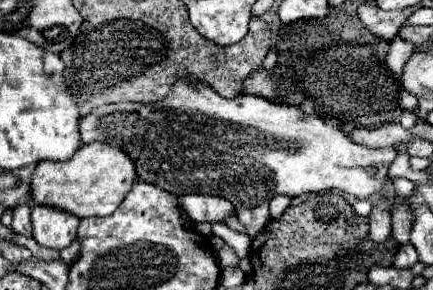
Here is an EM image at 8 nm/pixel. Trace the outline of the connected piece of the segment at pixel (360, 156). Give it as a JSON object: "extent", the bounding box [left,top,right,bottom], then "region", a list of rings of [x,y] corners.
{"extent":[79,82,397,238],"region":[[[177,82],[173,86],[173,92],[167,94],[167,98],[161,102],[161,106],[157,102],[155,106],[109,104],[109,106],[95,108],[91,114],[87,114],[85,118],[79,120],[79,134],[81,134],[81,142],[83,144],[89,144],[93,140],[99,140],[99,142],[107,142],[107,144],[113,144],[113,146],[125,150],[133,158],[133,162],[137,166],[137,172],[139,172],[139,180],[143,180],[143,182],[155,184],[155,186],[159,186],[159,188],[163,188],[163,190],[167,190],[167,192],[171,192],[175,196],[183,196],[183,194],[211,194],[211,196],[221,196],[221,198],[229,200],[235,206],[235,212],[239,214],[239,222],[245,224],[247,234],[251,238],[255,234],[259,234],[259,230],[263,230],[263,226],[267,226],[267,206],[269,206],[269,200],[275,194],[285,192],[289,196],[301,196],[301,194],[307,194],[307,192],[325,192],[325,190],[339,188],[343,194],[349,194],[349,196],[355,196],[355,198],[369,198],[371,194],[383,190],[383,182],[387,180],[387,170],[389,170],[391,162],[397,156],[397,150],[395,148],[371,150],[371,148],[359,146],[359,144],[351,142],[347,138],[347,134],[341,132],[337,126],[331,126],[331,124],[323,122],[317,114],[303,114],[297,106],[273,104],[273,102],[267,102],[265,98],[255,98],[255,96],[245,96],[245,94],[229,100],[229,98],[223,98],[223,96],[215,94],[215,90],[211,90],[209,86],[191,84],[191,82]]]}

